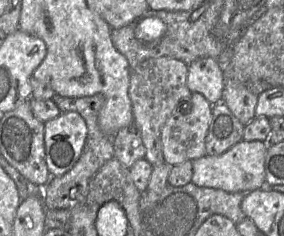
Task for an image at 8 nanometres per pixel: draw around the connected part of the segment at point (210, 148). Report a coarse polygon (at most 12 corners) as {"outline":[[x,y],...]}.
{"outline":[[224,102],[212,104],[206,155],[243,140],[244,126]]}

